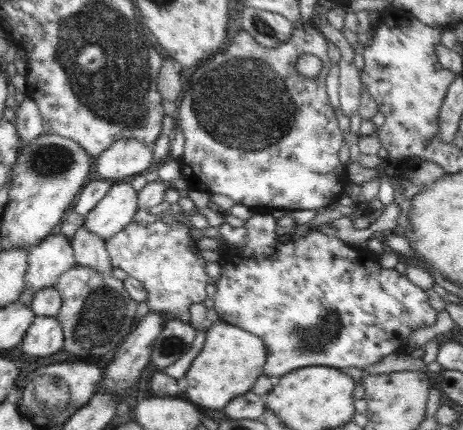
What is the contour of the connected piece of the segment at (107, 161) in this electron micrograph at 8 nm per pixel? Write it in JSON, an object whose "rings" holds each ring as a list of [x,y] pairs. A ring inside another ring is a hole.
{"rings":[[[137,138],[113,142],[97,156],[97,174],[103,180],[114,183],[127,176],[141,175],[156,166],[152,147],[141,144]]]}

